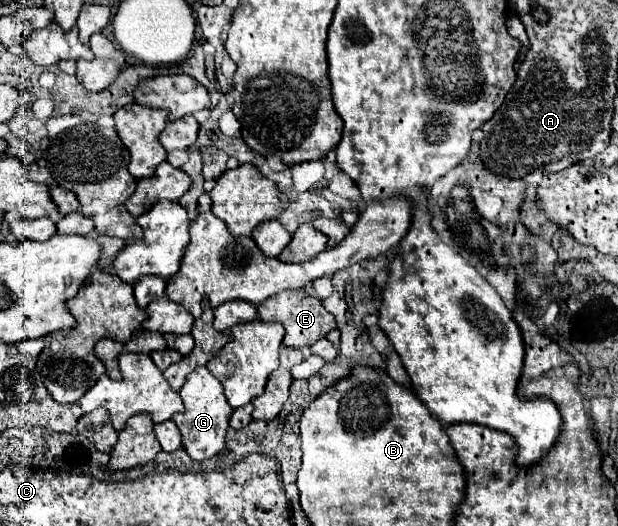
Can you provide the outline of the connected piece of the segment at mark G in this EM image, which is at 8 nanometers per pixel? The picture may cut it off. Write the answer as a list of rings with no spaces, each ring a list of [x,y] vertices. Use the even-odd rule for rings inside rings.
[[[199,367],[193,373],[189,373],[179,395],[185,403],[185,411],[177,413],[173,417],[173,421],[177,423],[177,427],[183,435],[185,451],[195,461],[213,457],[215,453],[219,453],[225,447],[225,433],[229,427],[229,415],[233,411],[225,399],[223,385],[219,385],[219,381],[215,381],[215,377],[211,375],[211,371],[207,367]]]

